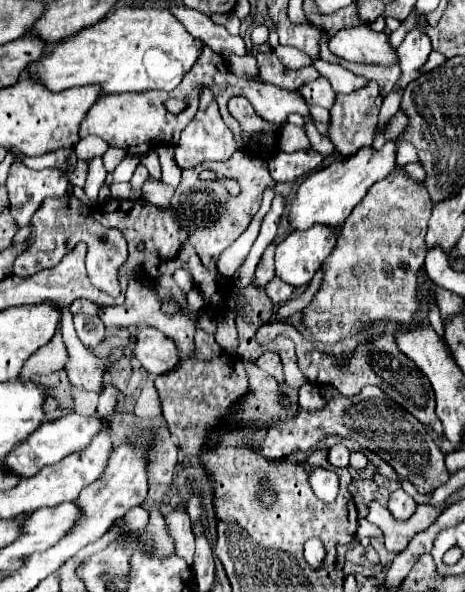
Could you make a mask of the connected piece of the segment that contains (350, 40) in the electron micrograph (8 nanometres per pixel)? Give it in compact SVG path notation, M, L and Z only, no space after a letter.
M368 26L342 28L338 34L330 36L328 48L338 58L348 62L366 62L366 64L396 64L398 54L388 44L384 32L372 32Z

